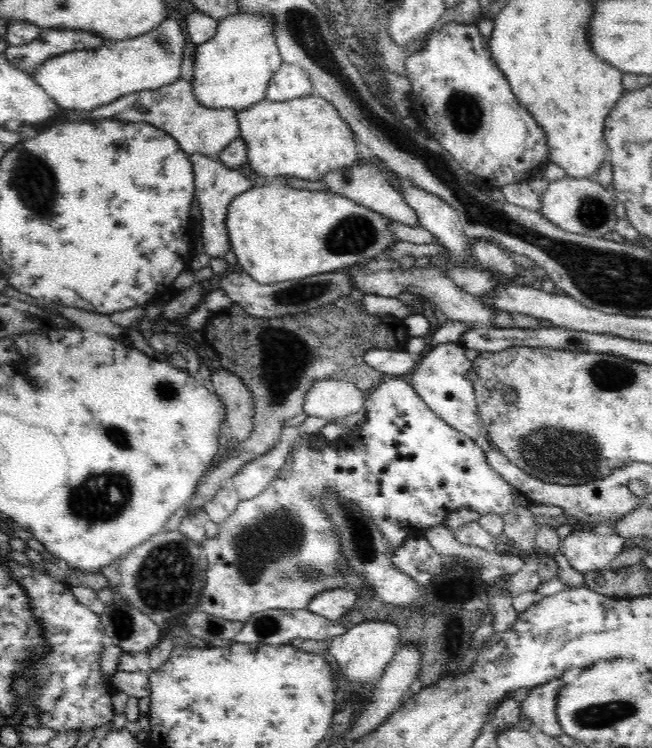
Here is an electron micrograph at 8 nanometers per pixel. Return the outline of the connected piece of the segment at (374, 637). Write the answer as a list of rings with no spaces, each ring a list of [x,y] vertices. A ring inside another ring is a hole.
[[[364,620],[361,624],[353,625],[341,636],[330,641],[329,652],[334,656],[336,664],[341,669],[341,676],[350,684],[365,684],[371,688],[382,678],[384,668],[392,662],[398,652],[401,641],[400,629],[387,620]]]

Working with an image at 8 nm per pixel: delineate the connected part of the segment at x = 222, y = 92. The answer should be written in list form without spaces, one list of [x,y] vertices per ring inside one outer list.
[[[239,10],[236,14],[230,14],[230,16],[218,21],[216,34],[208,42],[196,45],[195,65],[191,82],[192,91],[198,99],[198,103],[205,108],[230,108],[236,113],[240,113],[266,99],[266,92],[273,73],[283,63],[280,49],[274,40],[274,23],[275,20],[269,14],[268,16],[256,16],[247,12],[239,12]]]

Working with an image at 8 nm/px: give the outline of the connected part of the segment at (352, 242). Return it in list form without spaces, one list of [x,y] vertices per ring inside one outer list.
[[[279,182],[255,186],[235,196],[226,216],[238,264],[260,284],[305,279],[366,264],[397,241],[388,226],[390,218],[338,193],[296,189]]]

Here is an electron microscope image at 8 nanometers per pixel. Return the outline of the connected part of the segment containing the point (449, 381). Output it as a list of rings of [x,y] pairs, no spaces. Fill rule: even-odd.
[[[444,342],[431,347],[424,358],[418,360],[417,365],[407,377],[418,396],[428,405],[428,408],[439,416],[448,426],[463,432],[470,438],[481,436],[480,428],[483,422],[480,418],[478,403],[474,392],[473,362],[464,354],[464,347],[458,342]]]

